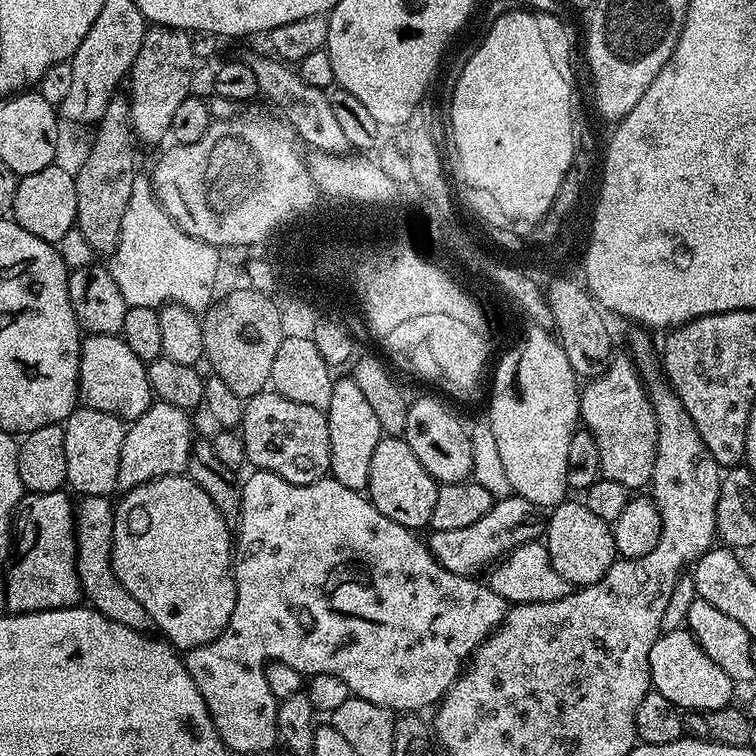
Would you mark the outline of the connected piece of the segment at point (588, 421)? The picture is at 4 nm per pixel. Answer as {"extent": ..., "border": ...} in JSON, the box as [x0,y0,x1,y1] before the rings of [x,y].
{"extent":[580,355,658,490],"border":[[[613,355],[602,374],[591,377],[580,393],[580,418],[583,427],[596,435],[600,470],[605,480],[622,482],[629,490],[651,485],[658,446],[656,411],[648,397],[649,389],[631,355]]]}

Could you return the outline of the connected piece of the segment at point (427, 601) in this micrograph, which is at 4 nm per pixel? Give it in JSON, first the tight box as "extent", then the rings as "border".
{"extent":[182,470,506,753],"border":[[[259,470],[251,473],[253,476],[243,481],[241,490],[241,510],[238,523],[234,528],[234,575],[236,577],[236,601],[234,602],[234,614],[230,614],[230,622],[208,644],[197,648],[187,649],[182,659],[190,678],[194,678],[194,686],[202,694],[206,706],[212,715],[214,726],[222,738],[224,747],[229,753],[236,752],[268,752],[278,744],[278,736],[275,731],[260,732],[256,724],[244,724],[240,716],[236,716],[236,696],[244,704],[256,704],[260,700],[259,692],[262,692],[262,681],[264,678],[264,665],[269,660],[286,662],[286,666],[294,666],[305,677],[317,676],[318,674],[334,674],[346,682],[349,693],[366,702],[374,702],[374,706],[389,708],[393,714],[420,714],[433,706],[439,705],[440,700],[450,690],[450,686],[461,672],[464,671],[472,653],[480,647],[481,641],[489,633],[499,627],[504,620],[506,601],[494,590],[489,588],[483,579],[473,578],[471,575],[450,574],[434,558],[427,543],[420,540],[413,529],[406,526],[398,526],[398,522],[390,522],[386,514],[382,514],[372,504],[364,492],[346,490],[338,481],[325,478],[313,484],[291,484],[286,478],[278,478],[273,472],[262,472]]]}

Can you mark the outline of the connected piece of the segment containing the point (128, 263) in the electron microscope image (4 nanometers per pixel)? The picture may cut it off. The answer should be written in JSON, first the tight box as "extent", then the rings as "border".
{"extent":[108,172,221,314],"border":[[[138,172],[125,213],[122,214],[118,246],[111,253],[112,261],[108,264],[128,306],[159,309],[161,305],[171,303],[184,305],[197,314],[206,312],[213,303],[213,281],[221,257],[218,248],[186,235],[170,219],[156,200],[151,177]]]}

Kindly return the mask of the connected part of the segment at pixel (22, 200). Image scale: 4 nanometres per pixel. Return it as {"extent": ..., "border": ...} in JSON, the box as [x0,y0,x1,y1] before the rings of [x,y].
{"extent":[10,162,77,245],"border":[[[60,162],[46,166],[46,170],[38,170],[38,174],[19,177],[16,181],[16,193],[10,209],[11,219],[48,244],[59,245],[61,238],[73,231],[77,210],[76,177],[71,171],[67,172]]]}

